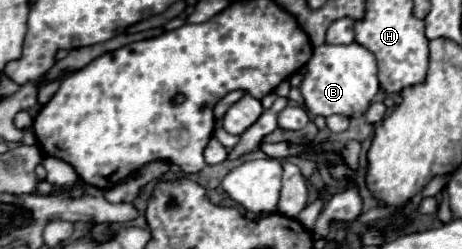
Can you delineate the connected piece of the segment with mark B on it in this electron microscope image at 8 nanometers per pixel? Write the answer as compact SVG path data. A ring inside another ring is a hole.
M357 41L349 45L321 45L315 47L311 61L305 65L305 79L299 87L305 97L309 113L329 117L333 113L345 117L361 117L369 105L375 101L379 91L377 79L377 59L375 55L359 45Z

